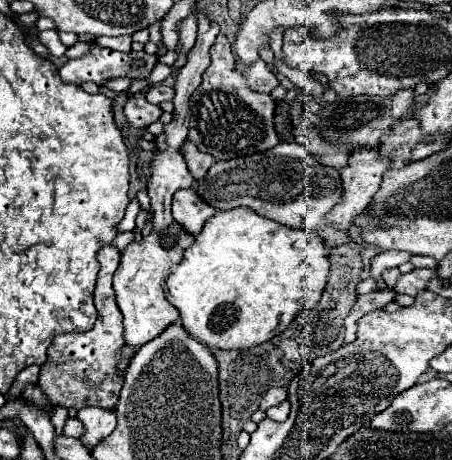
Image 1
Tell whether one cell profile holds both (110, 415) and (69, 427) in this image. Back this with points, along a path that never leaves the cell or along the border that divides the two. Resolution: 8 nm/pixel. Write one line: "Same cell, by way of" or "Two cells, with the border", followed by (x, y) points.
Two cells, with the border (77, 417), (82, 421), (82, 424), (84, 424), (85, 428), (84, 437), (82, 438), (82, 441)

